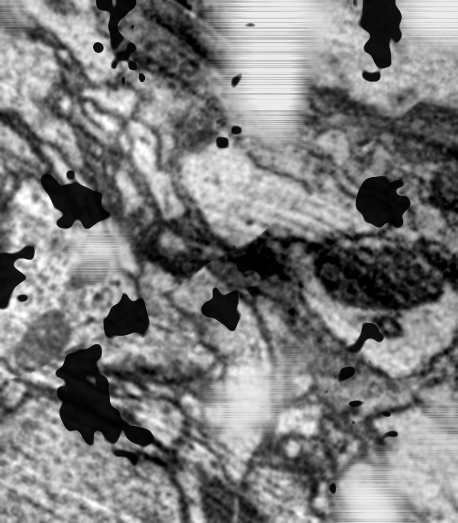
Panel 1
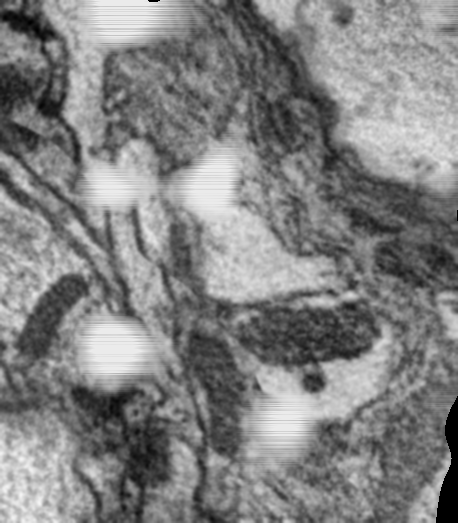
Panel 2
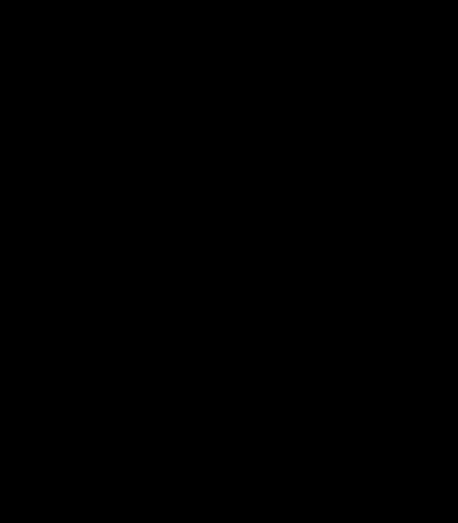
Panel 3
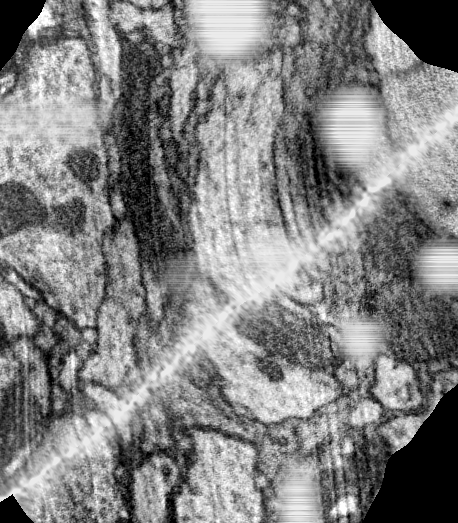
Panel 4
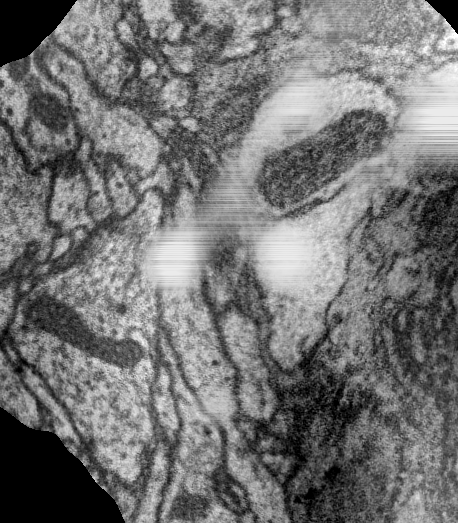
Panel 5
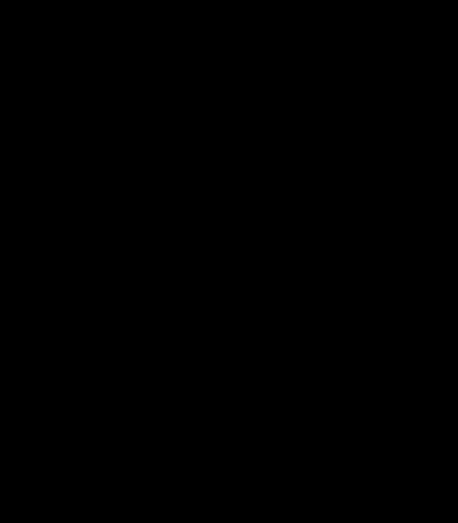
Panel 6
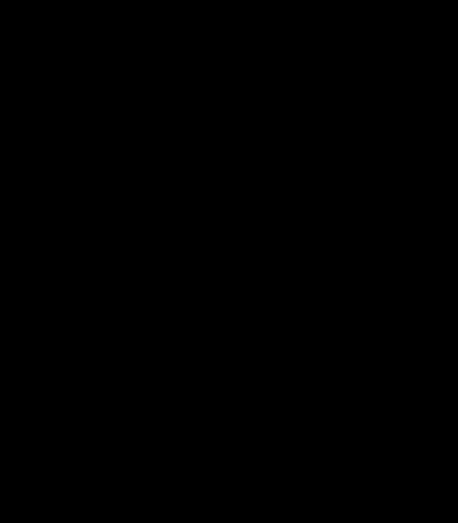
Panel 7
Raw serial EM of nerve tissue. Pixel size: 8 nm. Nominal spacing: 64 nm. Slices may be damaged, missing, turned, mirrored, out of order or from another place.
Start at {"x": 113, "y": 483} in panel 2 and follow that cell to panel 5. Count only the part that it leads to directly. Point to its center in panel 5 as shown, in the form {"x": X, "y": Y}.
{"x": 69, "y": 195}

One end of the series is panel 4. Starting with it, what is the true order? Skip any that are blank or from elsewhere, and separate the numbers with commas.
4, 1, 5, 2

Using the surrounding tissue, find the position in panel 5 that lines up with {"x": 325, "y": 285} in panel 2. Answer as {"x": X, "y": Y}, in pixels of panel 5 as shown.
{"x": 365, "y": 181}

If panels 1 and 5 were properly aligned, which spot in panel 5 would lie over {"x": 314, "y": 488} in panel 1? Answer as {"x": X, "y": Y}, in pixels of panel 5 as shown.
{"x": 129, "y": 54}

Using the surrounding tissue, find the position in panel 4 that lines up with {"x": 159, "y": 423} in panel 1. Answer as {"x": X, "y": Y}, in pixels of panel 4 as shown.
{"x": 24, "y": 331}

